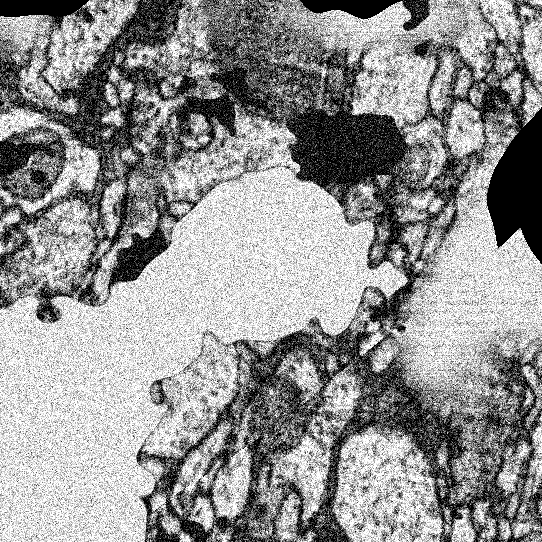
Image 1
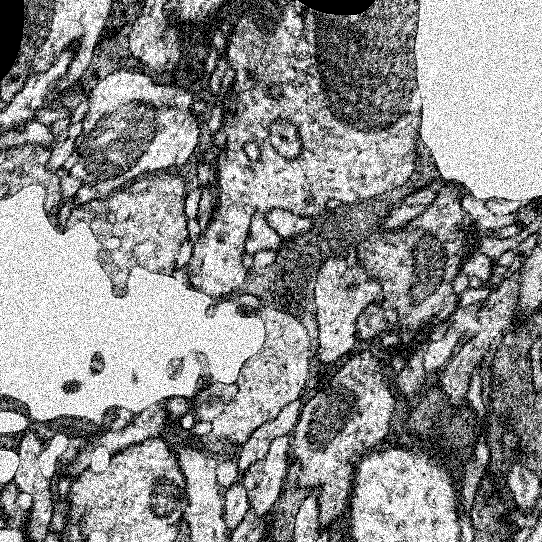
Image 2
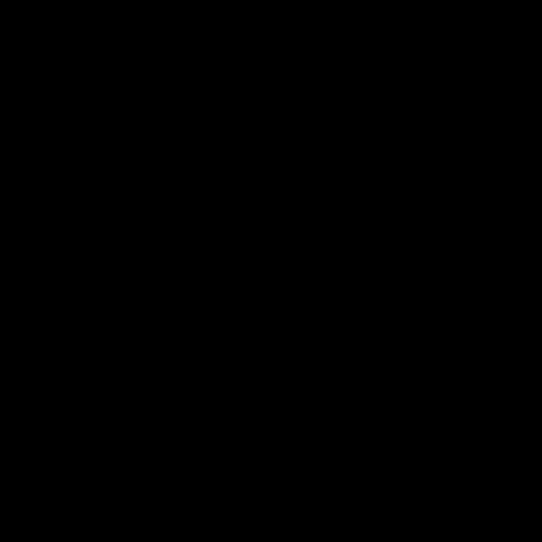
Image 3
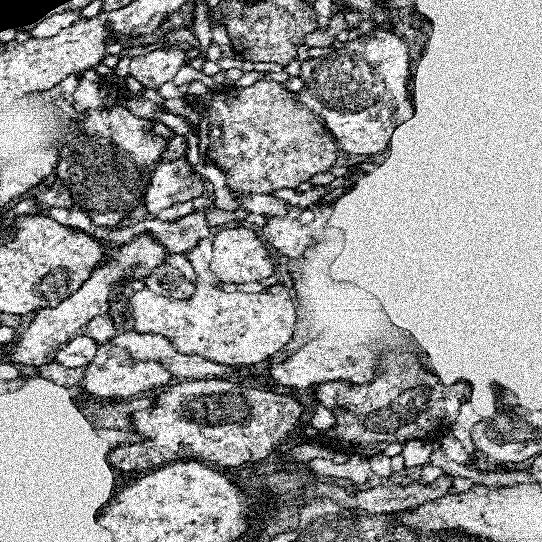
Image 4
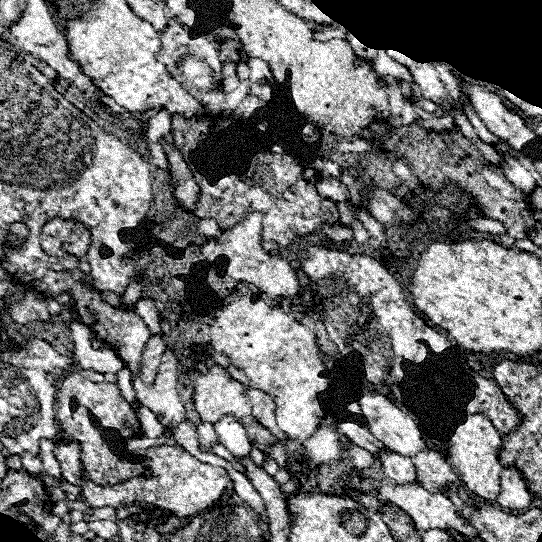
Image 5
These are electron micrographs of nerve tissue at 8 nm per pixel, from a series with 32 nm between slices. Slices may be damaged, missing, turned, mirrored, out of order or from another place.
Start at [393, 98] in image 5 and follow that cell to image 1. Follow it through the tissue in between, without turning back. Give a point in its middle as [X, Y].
[508, 347]

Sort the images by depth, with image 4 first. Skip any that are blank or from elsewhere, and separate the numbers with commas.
4, 2, 1, 5

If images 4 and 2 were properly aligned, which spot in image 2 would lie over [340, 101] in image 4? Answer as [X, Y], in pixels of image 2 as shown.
[133, 150]

